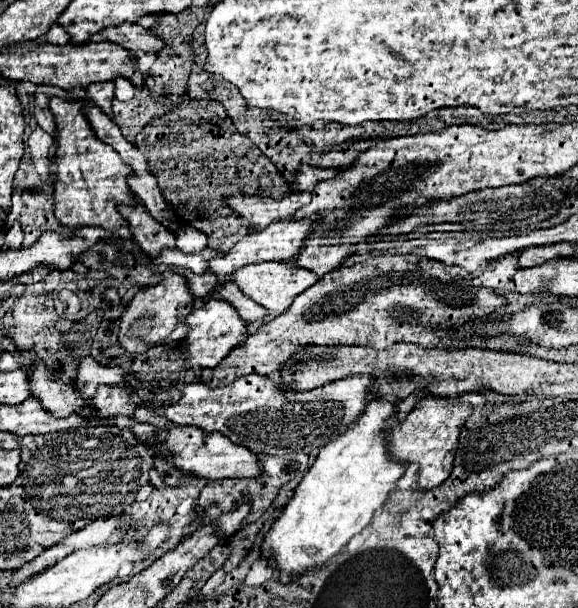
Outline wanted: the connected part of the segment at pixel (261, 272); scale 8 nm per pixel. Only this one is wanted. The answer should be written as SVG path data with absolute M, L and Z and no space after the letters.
M270 261L270 263L256 263L256 265L248 265L244 269L238 269L238 271L234 271L234 275L230 275L230 281L234 281L244 295L248 295L258 305L266 307L276 317L276 315L282 315L292 305L296 295L300 295L302 291L312 287L318 281L318 277L312 271L302 269L298 265Z

